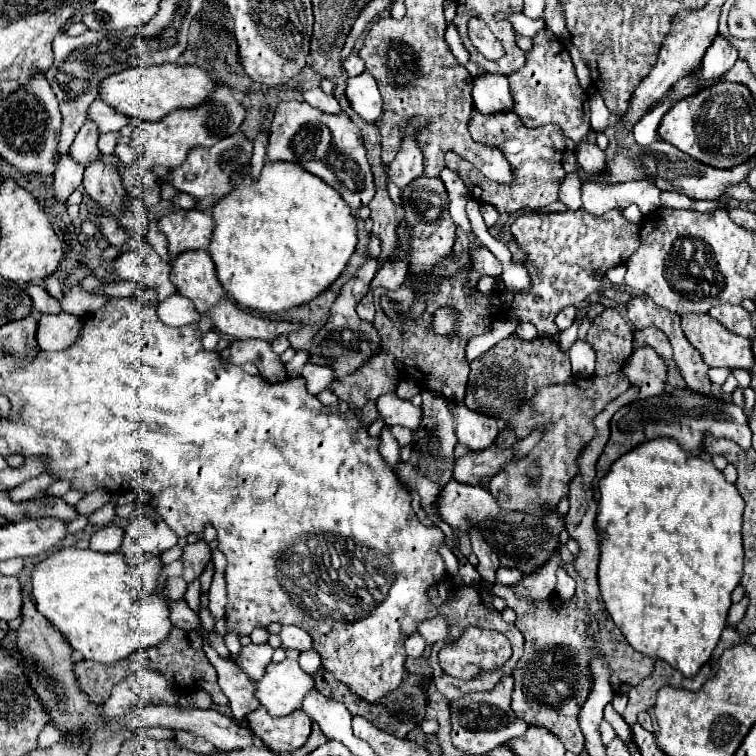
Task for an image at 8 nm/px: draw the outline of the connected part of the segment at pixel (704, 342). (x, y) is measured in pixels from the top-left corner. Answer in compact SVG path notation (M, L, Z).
M687 313L681 317L683 333L701 353L709 367L749 369L753 363L751 343L739 335L731 335L709 313Z

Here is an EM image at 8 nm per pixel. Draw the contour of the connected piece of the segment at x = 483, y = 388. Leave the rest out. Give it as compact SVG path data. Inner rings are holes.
M509 335L495 347L485 351L471 363L469 385L465 391L465 407L471 411L503 419L503 413L519 409L527 403L541 387L565 383L571 377L571 363L553 339L523 341L517 335Z

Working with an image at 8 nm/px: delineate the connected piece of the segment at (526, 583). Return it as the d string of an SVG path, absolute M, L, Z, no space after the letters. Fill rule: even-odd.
M557 547L557 553L549 561L545 561L535 571L523 575L523 579L517 581L513 587L517 591L521 591L521 595L531 597L535 601L549 599L553 589L555 589L555 581L557 581L555 571L559 569L559 565L561 565L561 553L559 553L559 547Z

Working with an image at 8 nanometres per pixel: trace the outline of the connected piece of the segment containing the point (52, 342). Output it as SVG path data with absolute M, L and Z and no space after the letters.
M43 313L39 317L39 331L37 343L43 351L61 351L75 343L81 331L81 319L69 313L49 315Z

